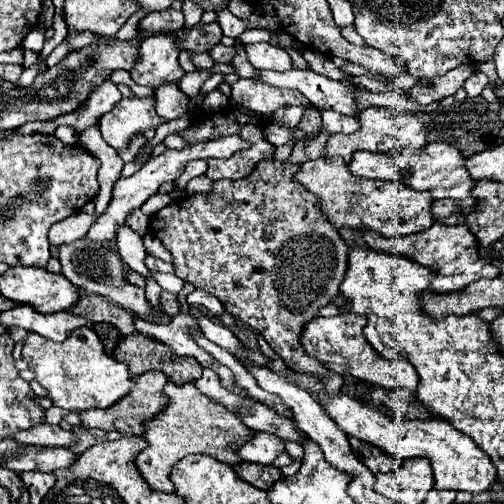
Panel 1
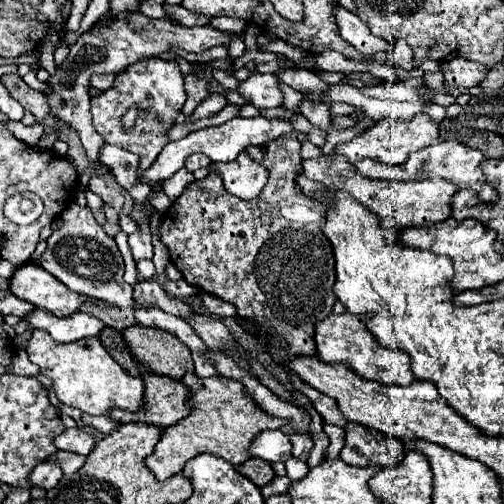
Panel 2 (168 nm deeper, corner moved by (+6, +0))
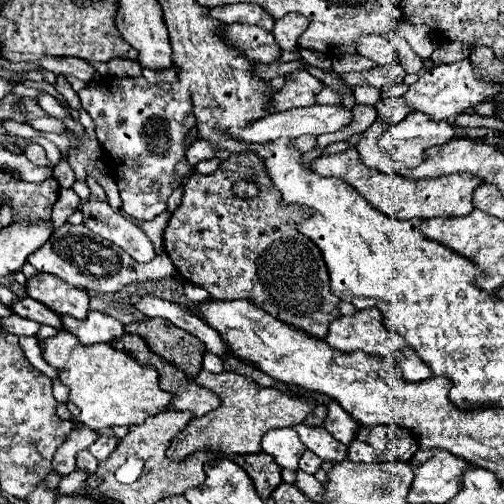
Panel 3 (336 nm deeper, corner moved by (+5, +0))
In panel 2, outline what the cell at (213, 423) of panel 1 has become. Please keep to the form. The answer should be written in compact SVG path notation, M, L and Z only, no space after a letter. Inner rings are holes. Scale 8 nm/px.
M187 373L181 381L190 389L188 395L190 413L188 417L180 419L178 423L162 431L160 441L154 447L152 455L148 455L144 461L144 465L160 481L166 481L172 475L180 473L184 463L200 453L212 453L232 465L240 465L246 459L250 459L248 445L258 433L266 429L280 429L282 425L286 425L286 419L266 415L252 399L244 395L244 387L232 379L220 375L200 379L195 373Z

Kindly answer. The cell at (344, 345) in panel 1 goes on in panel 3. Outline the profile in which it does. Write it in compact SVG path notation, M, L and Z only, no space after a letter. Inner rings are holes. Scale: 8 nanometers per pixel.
M371 307L371 309L365 309L365 311L357 311L355 315L351 317L341 317L341 319L335 319L329 327L329 335L325 337L325 341L339 349L339 351L345 351L345 353L351 353L355 349L361 349L369 355L379 355L379 357L391 357L399 363L399 367L403 369L403 375L405 379L409 381L423 381L427 377L431 377L431 369L421 363L421 359L415 355L415 351L409 347L409 343L397 333L397 331L391 331L387 327L387 323L383 323L383 315L377 307Z

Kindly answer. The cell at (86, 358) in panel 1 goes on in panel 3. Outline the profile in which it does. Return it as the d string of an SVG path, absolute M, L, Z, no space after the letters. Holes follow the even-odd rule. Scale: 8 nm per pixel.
M59 331L41 343L43 359L57 369L59 379L71 391L71 403L79 407L79 421L91 429L115 425L139 425L147 417L165 411L173 399L171 393L159 389L159 373L155 367L141 365L129 353L117 351L109 343L81 345L75 335Z

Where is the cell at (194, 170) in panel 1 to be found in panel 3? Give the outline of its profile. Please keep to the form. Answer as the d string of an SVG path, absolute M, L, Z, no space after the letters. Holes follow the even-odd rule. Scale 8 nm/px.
M197 139L189 149L187 149L187 161L195 167L199 161L205 161L205 159L213 159L215 157L215 147L209 143L209 141L203 141L203 139Z

